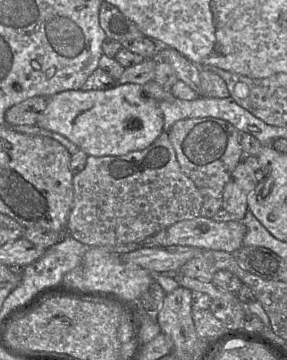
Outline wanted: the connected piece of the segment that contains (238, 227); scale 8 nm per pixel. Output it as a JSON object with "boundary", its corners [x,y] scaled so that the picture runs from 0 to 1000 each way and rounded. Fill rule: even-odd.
{"boundary":[[[693,600],[676,608],[620,614],[596,628],[512,658],[498,672],[415,678],[390,689],[408,706],[436,706],[488,686],[578,686],[596,681],[666,683],[704,694],[826,700],[847,681],[847,664],[861,644],[857,628],[840,614],[753,617],[742,608]]]}

